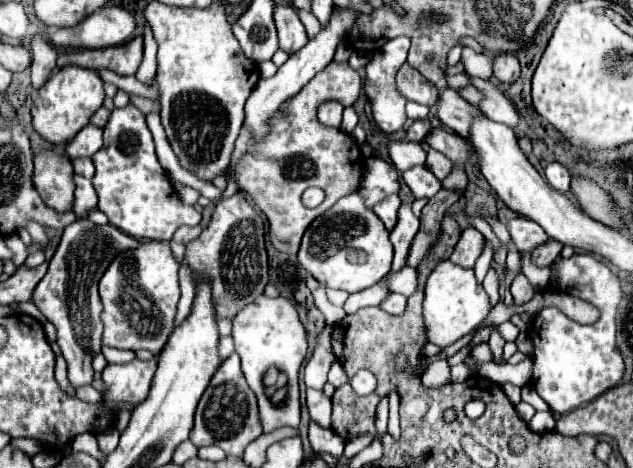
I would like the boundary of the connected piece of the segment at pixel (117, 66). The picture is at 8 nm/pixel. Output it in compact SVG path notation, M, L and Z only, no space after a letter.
M134 37L130 43L118 45L114 49L64 53L58 57L58 67L74 63L90 69L112 69L118 75L134 75L140 61L142 61L142 37Z

